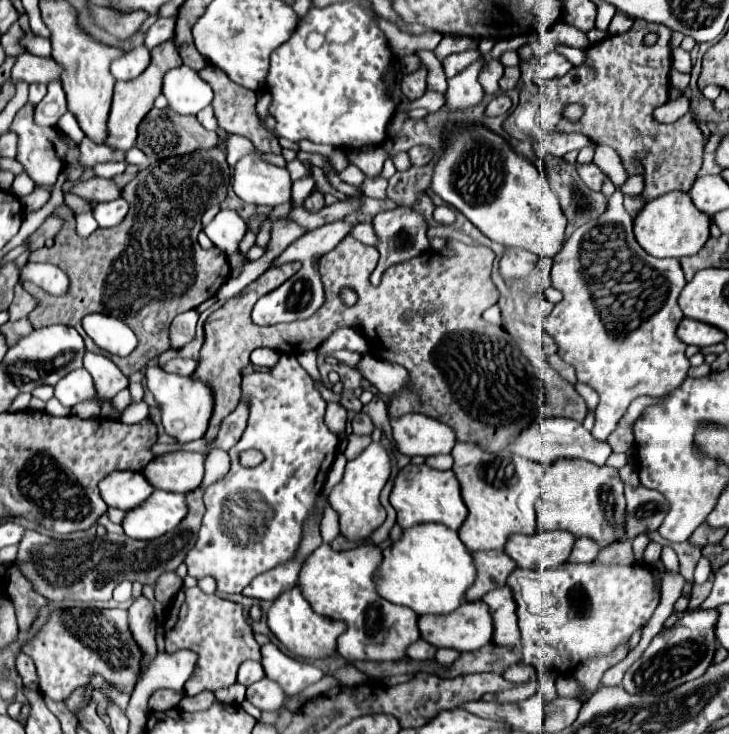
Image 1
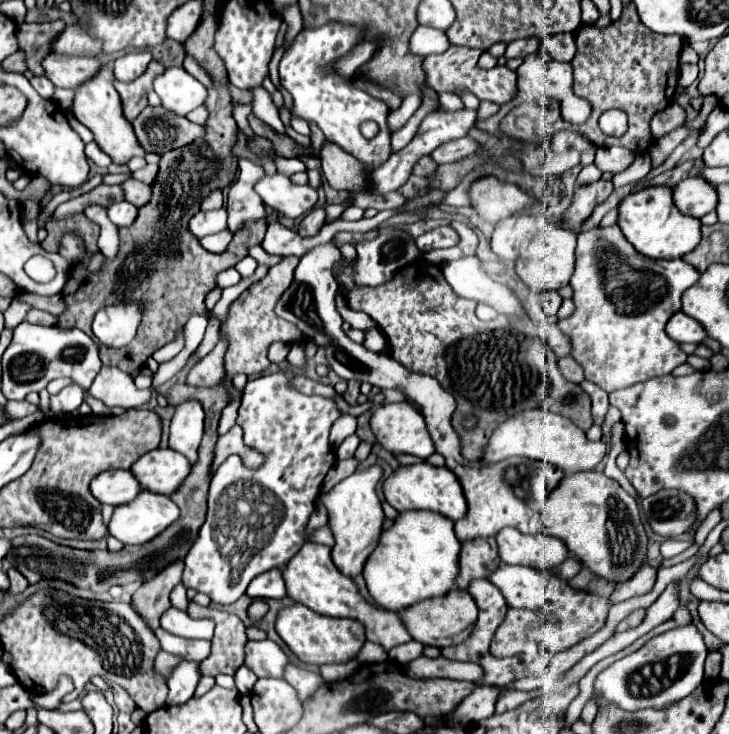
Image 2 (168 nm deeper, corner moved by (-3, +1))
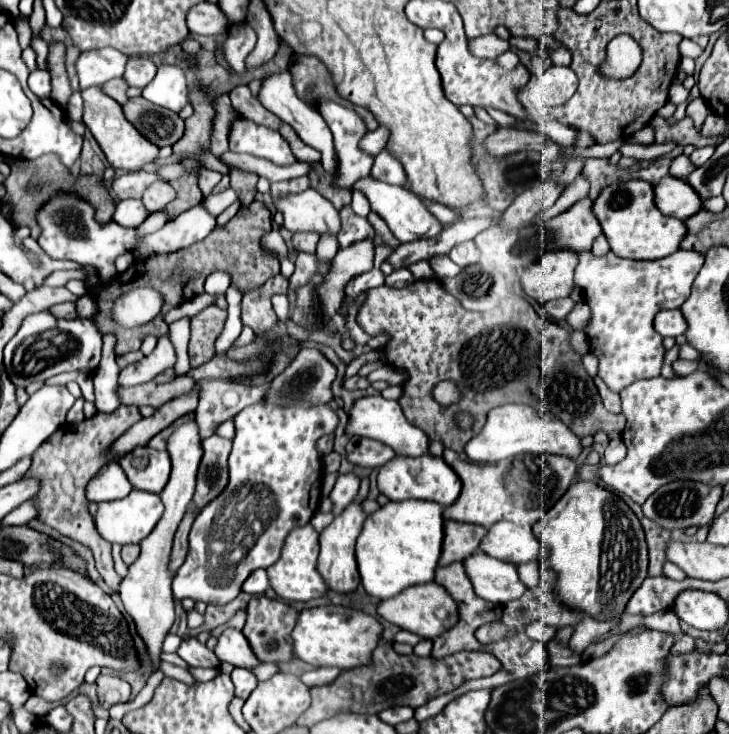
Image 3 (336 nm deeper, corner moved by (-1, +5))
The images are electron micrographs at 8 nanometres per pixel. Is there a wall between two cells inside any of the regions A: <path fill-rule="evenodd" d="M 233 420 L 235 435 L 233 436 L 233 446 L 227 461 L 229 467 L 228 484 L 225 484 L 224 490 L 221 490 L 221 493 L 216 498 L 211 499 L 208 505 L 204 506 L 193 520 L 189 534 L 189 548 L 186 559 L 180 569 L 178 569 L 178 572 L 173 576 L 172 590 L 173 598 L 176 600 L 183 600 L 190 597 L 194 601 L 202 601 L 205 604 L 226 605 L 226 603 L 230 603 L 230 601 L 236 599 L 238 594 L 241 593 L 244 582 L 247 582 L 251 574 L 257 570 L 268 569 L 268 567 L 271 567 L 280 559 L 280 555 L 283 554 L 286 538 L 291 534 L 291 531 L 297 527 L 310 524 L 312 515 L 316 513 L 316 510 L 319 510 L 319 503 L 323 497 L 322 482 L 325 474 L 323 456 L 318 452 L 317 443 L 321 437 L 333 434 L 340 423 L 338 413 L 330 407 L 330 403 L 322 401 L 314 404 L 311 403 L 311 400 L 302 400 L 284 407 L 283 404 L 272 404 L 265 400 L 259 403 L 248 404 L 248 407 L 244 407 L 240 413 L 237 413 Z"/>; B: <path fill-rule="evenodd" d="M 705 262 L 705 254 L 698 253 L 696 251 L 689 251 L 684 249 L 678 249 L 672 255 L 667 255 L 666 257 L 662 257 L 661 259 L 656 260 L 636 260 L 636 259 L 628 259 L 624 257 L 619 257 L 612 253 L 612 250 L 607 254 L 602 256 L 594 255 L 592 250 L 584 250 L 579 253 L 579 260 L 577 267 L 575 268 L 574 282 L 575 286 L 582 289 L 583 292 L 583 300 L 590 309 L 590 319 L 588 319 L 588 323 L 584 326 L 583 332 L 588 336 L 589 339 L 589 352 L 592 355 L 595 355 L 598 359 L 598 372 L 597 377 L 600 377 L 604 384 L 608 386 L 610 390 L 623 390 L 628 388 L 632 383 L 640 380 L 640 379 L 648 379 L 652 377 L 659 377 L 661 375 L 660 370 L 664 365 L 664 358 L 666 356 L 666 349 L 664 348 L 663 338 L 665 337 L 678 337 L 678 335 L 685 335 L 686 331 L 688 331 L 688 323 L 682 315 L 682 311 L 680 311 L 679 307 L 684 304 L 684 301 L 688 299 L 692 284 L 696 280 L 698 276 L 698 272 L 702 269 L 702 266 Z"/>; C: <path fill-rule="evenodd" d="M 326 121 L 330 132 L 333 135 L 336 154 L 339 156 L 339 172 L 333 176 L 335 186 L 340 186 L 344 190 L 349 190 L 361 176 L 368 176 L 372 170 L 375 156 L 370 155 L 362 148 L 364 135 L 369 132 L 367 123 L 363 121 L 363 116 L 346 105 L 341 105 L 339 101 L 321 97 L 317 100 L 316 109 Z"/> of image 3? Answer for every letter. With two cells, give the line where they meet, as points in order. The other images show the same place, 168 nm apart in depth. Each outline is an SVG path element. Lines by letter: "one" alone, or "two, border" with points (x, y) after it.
A: one
B: two, border (678, 309), (661, 310), (654, 317), (653, 328), (663, 337)
C: one

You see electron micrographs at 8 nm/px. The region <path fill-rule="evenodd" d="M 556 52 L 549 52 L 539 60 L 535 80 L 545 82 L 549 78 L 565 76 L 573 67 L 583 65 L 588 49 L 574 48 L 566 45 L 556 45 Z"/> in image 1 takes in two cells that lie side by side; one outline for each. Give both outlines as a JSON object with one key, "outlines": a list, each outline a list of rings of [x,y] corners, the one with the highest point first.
{"outlines":[[[[556,45],[555,50],[558,54],[565,56],[571,64],[574,64],[574,67],[583,65],[587,57],[588,49],[574,48],[566,45]]],[[[549,52],[539,60],[537,72],[535,72],[535,80],[537,82],[545,82],[549,78],[559,78],[565,76],[567,72],[574,67],[565,56],[556,52]]]]}

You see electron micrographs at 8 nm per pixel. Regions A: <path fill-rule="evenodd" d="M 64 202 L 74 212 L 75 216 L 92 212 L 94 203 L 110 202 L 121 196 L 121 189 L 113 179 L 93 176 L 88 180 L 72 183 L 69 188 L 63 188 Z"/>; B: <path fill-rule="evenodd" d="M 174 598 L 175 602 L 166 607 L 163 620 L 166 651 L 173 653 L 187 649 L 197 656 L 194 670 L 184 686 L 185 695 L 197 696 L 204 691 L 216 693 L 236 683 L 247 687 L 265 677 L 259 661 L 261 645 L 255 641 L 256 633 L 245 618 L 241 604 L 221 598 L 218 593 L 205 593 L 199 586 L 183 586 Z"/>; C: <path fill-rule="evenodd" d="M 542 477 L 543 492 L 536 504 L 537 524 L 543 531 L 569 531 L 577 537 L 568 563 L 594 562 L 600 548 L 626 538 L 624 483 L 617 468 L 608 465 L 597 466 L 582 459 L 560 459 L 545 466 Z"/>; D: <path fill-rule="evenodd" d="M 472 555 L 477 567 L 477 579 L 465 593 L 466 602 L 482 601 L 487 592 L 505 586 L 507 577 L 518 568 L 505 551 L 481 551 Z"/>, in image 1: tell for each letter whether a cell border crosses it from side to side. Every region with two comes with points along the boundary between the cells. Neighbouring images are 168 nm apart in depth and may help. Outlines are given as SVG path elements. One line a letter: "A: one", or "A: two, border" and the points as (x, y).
A: two, border (67, 188), (75, 195), (92, 204)
B: two, border (258, 660), (255, 658), (246, 659), (240, 665), (236, 673), (237, 682)
C: two, border (577, 538), (579, 536), (587, 536), (594, 539), (601, 547)
D: one

